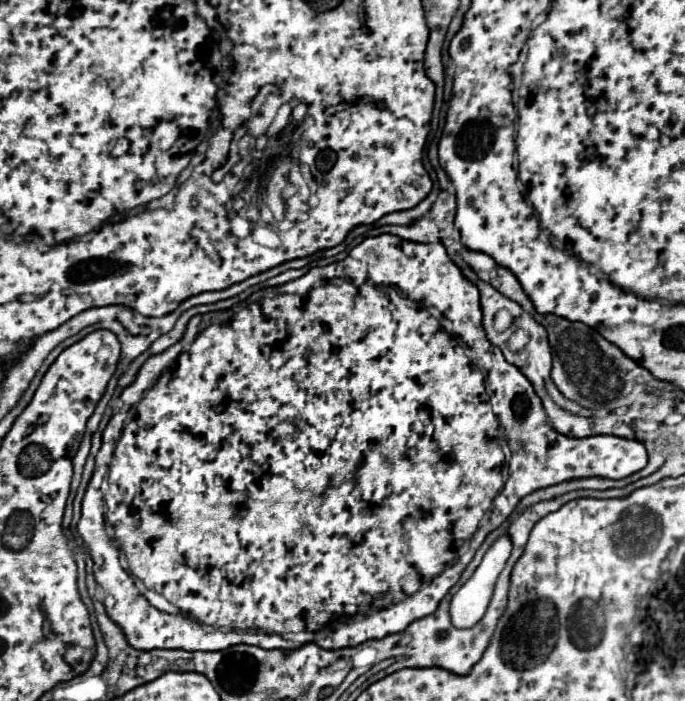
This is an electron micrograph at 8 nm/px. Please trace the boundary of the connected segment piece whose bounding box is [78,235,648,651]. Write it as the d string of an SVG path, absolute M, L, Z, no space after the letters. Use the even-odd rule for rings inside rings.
M396 235L368 237L368 239L364 239L360 245L356 245L356 247L348 253L348 257L346 257L344 261L338 261L338 263L328 265L328 267L310 269L302 279L296 279L296 281L292 281L292 283L286 283L286 285L282 285L282 287L276 287L276 291L278 291L278 289L280 289L280 293L272 293L272 295L268 295L268 297L262 297L262 299L256 301L256 303L248 303L248 305L242 305L242 307L238 307L238 309L216 311L216 313L192 317L192 321L188 323L188 329L186 329L186 333L184 333L184 339L180 339L176 345L172 345L172 347L166 349L164 353L150 357L150 359L144 363L144 367L140 369L136 381L122 391L120 399L124 401L124 405L122 405L122 409L120 409L118 413L112 415L112 419L110 419L110 423L108 423L108 427L106 427L106 431L104 431L102 449L100 449L98 455L96 455L96 471L94 471L90 483L88 483L88 489L86 489L86 495L84 495L84 501L82 501L82 519L80 519L80 523L78 523L78 533L80 533L80 537L84 539L84 543L88 545L90 555L92 555L92 559L94 559L94 577L96 577L96 583L104 589L104 595L106 595L106 597L104 597L104 605L106 605L108 617L124 629L126 639L128 639L128 643L130 643L134 649L140 649L140 651L150 651L150 649L222 651L222 649L228 649L228 647L238 645L238 643L260 645L262 649L266 649L266 647L296 649L296 647L300 647L302 643L290 641L290 639L286 639L286 637L276 637L276 633L282 635L282 633L304 631L304 629L308 629L308 631L332 629L332 633L328 633L328 637L316 637L314 641L316 641L320 647L326 647L326 649L344 649L344 647L356 647L356 645L360 645L360 643L364 643L364 641L370 641L370 639L382 639L382 637L386 637L386 635L390 635L390 633L400 633L400 631L404 631L412 621L422 619L422 617L426 617L426 615L430 615L430 613L436 611L440 599L442 599L442 597L450 591L450 587L460 579L462 571L464 571L466 565L472 561L476 549L482 545L482 541L486 539L486 535L488 535L490 531L494 531L496 527L500 527L500 525L508 519L508 515L514 511L514 507L518 505L518 501L520 501L522 497L526 497L526 495L530 495L530 493L534 493L534 491L538 491L538 489L544 489L544 487L550 487L550 485L556 485L556 483L562 483L562 481L570 481L570 479L584 479L584 477L624 479L624 477L630 477L632 473L644 469L646 463L648 463L646 449L644 449L644 445L642 445L640 441L636 441L636 439L622 439L622 437L612 437L612 435L594 435L594 437L574 439L574 437L564 437L564 435L560 435L560 433L556 433L556 431L552 429L552 425L548 423L546 411L544 411L544 407L542 407L542 401L540 401L540 397L534 393L530 381L520 373L520 369L516 369L514 365L510 365L510 363L504 359L502 351L500 351L496 345L492 345L492 343L486 339L486 333L484 333L484 329L482 329L482 325L480 325L480 323L482 323L482 311L480 311L480 295L478 295L478 289L476 289L476 285L470 283L470 281L462 275L462 271L452 263L452 259L448 257L448 253L446 253L446 249L444 249L442 243L414 243L414 241L404 241L404 239L396 237ZM424 305L426 305L426 307L436 307L448 321L452 321L452 331L454 331L458 337L462 337L462 341L464 341L474 353L480 355L480 359L484 361L484 367L486 367L486 371L488 371L488 375L486 375L488 395L486 395L486 389L484 389L484 375L482 375L482 371L466 357L466 353L464 353L462 345L458 343L458 339L454 339L454 337L440 325L440 321L434 319L434 317L428 313L428 309L426 309ZM520 411L524 411L524 413L528 413L528 415L526 415L526 417L516 415L516 413L520 413ZM502 450L503 452L512 452L512 456L507 464L509 477L506 483L504 483L504 475L502 475L502 469L504 469L504 453L502 453ZM106 475L108 475L108 479L110 479L110 491L104 495L104 503L108 505L108 513L104 513L102 491L100 491L100 483L102 483L102 479L104 479ZM464 545L468 545L468 553L464 553L464 557L460 557L460 561L456 561L458 555L460 555L460 549L462 549ZM118 547L124 551L126 561L128 561L128 567L130 567L130 573L132 573L134 577L140 577L142 583L144 583L148 589L158 591L162 597L166 597L166 599L168 599L170 603L174 603L178 609L186 611L190 617L168 615L168 613L162 613L162 611L158 611L156 607L152 607L152 605L146 601L146 597L144 597L142 593L138 593L132 575L128 575L128 573L120 567L120 549L118 549ZM209 625L216 625L216 627L228 625L228 627L232 627L232 629L254 629L254 631L259 632L237 632L235 630L224 632Z

